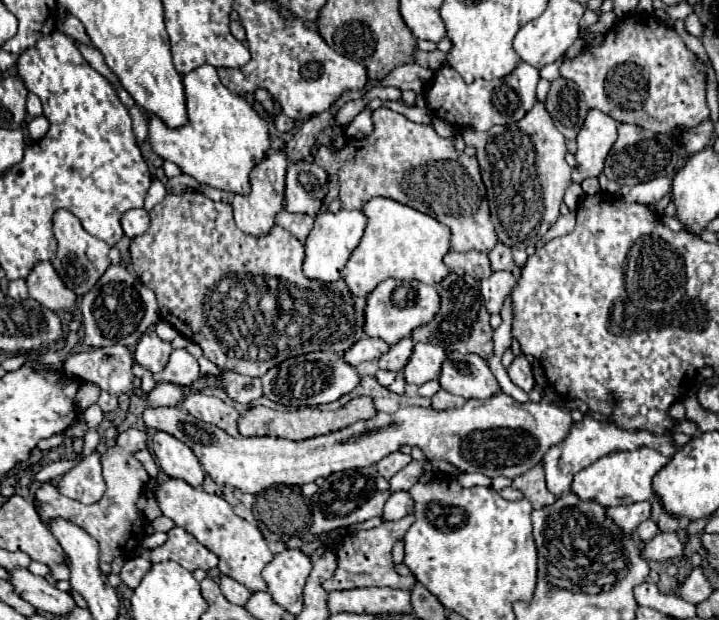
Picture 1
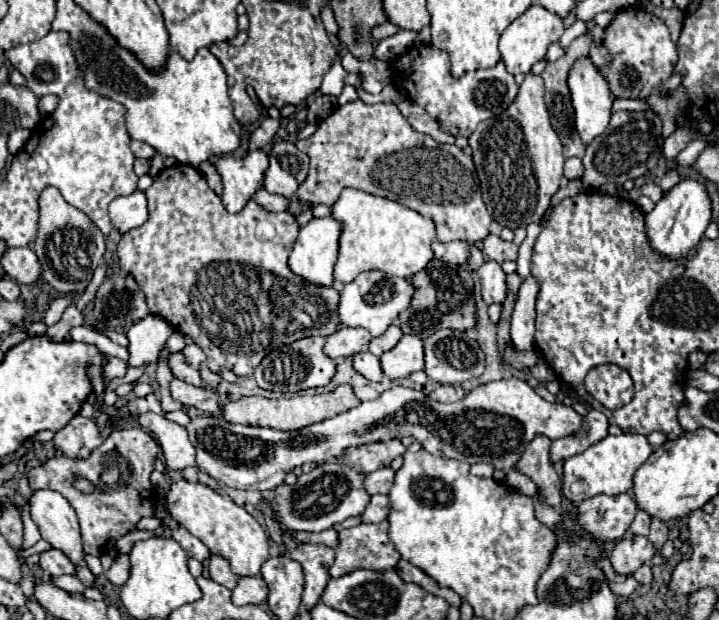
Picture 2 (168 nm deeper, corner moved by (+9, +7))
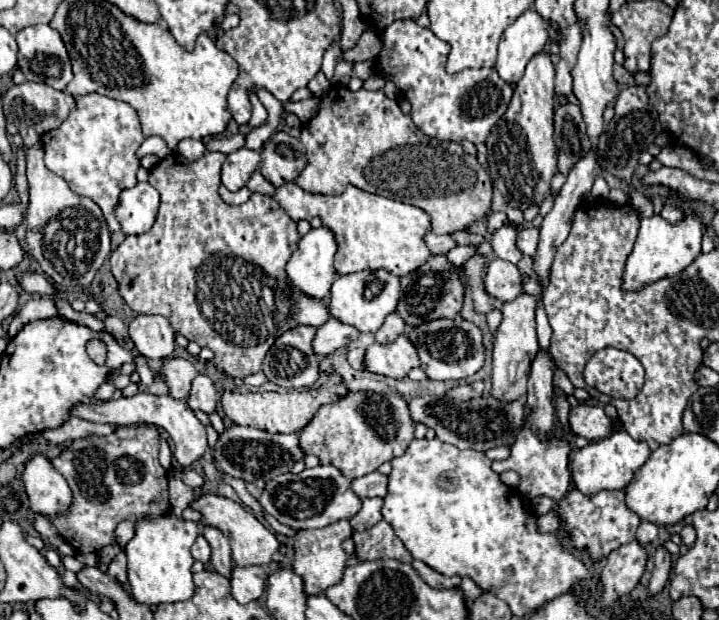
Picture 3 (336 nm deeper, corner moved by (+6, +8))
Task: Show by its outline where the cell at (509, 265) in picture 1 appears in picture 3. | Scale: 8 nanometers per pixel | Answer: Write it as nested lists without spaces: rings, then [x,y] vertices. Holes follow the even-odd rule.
[[[529,227],[529,229],[519,231],[519,235],[517,235],[517,247],[525,255],[535,255],[537,243],[539,243],[539,227]]]

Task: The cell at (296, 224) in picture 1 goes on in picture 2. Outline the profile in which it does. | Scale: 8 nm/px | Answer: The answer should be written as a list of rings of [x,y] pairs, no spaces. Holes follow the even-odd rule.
[[[264,188],[258,190],[258,194],[254,196],[254,200],[268,212],[286,212],[288,210],[288,200],[282,198],[282,196],[276,196],[276,194],[270,194],[266,192]]]

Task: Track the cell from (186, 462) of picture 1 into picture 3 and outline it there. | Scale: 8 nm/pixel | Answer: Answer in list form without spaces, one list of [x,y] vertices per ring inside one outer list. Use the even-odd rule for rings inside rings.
[[[147,391],[137,393],[133,397],[119,397],[117,401],[97,401],[97,403],[77,403],[71,409],[71,415],[85,419],[85,421],[95,421],[95,423],[111,423],[111,425],[133,425],[133,423],[153,423],[163,427],[173,443],[175,443],[175,459],[181,467],[191,465],[193,461],[201,459],[203,453],[209,449],[207,445],[207,433],[205,433],[205,425],[195,417],[193,409],[189,407],[187,399],[173,399],[171,395],[151,395]]]

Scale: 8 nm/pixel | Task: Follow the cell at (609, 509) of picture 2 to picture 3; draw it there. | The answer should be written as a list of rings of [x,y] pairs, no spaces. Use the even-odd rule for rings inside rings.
[[[571,489],[561,501],[557,501],[553,513],[563,523],[569,545],[583,551],[583,555],[591,561],[601,561],[617,547],[631,543],[635,539],[637,525],[641,523],[641,519],[625,505],[625,491],[601,491],[589,497],[579,489]]]

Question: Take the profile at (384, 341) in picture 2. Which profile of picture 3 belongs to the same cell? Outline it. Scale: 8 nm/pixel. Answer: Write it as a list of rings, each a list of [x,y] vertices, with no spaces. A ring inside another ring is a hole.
[[[389,313],[389,315],[385,317],[385,323],[377,329],[375,341],[387,345],[389,341],[395,341],[403,331],[405,331],[405,321],[403,321],[397,313]]]

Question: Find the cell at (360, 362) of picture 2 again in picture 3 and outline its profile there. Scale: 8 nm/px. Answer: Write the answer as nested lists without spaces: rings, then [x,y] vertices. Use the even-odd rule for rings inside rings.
[[[351,347],[349,349],[347,359],[349,359],[353,369],[363,369],[363,355],[365,355],[365,349],[361,349],[361,347]]]

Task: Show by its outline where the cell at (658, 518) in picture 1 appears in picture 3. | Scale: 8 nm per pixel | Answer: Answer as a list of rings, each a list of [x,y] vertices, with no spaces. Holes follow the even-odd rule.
[[[657,547],[657,551],[655,551],[655,569],[653,569],[651,581],[647,585],[651,595],[657,595],[665,587],[665,583],[669,579],[669,571],[671,571],[671,555],[663,547]]]

